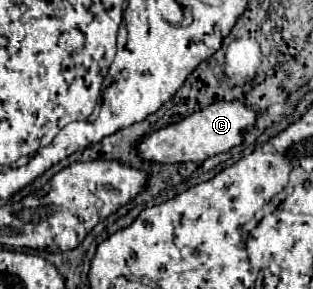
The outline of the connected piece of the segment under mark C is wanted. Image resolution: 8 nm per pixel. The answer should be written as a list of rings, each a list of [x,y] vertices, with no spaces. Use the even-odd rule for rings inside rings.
[[[217,101],[207,109],[201,109],[183,121],[167,125],[157,133],[145,137],[139,145],[139,153],[149,161],[159,163],[181,163],[181,161],[205,161],[217,153],[223,153],[231,147],[243,143],[243,137],[255,127],[259,113],[253,107],[247,107],[241,101]]]

